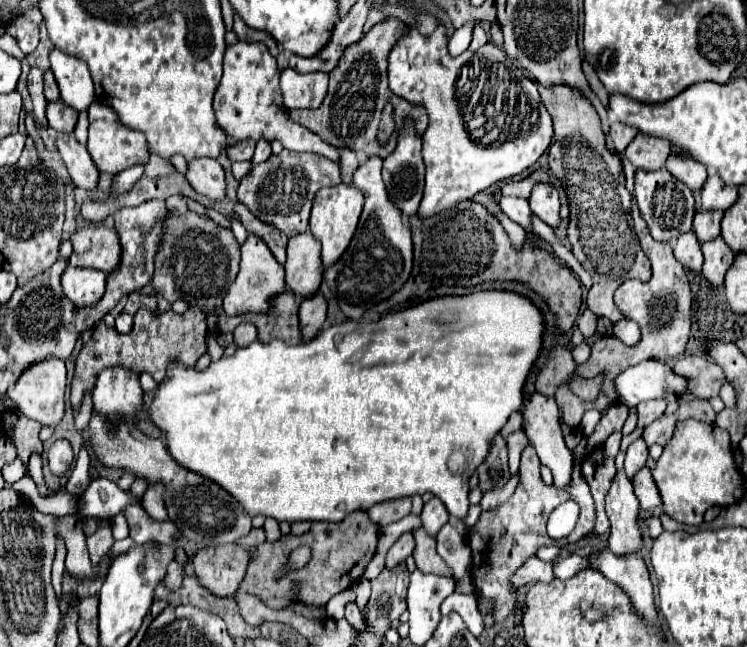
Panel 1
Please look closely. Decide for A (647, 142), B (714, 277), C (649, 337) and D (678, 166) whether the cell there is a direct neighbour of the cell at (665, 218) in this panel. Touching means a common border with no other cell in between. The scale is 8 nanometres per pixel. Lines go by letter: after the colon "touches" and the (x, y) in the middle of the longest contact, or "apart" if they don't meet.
A: touches (650, 170)
B: apart
C: touches (648, 227)
D: touches (678, 179)

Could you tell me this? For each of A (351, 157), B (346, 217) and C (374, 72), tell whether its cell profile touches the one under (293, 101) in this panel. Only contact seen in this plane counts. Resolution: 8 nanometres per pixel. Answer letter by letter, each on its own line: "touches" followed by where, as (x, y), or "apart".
A: apart
B: apart
C: touches (321, 102)

